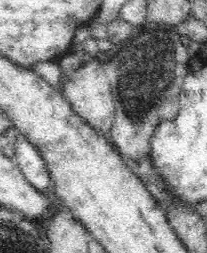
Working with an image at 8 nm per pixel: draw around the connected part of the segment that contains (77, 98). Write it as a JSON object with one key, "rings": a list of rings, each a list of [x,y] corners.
{"rings":[[[93,57],[74,68],[59,91],[64,100],[71,104],[75,114],[83,118],[94,130],[105,136],[111,131],[115,121],[116,106],[110,80],[101,60]]]}

